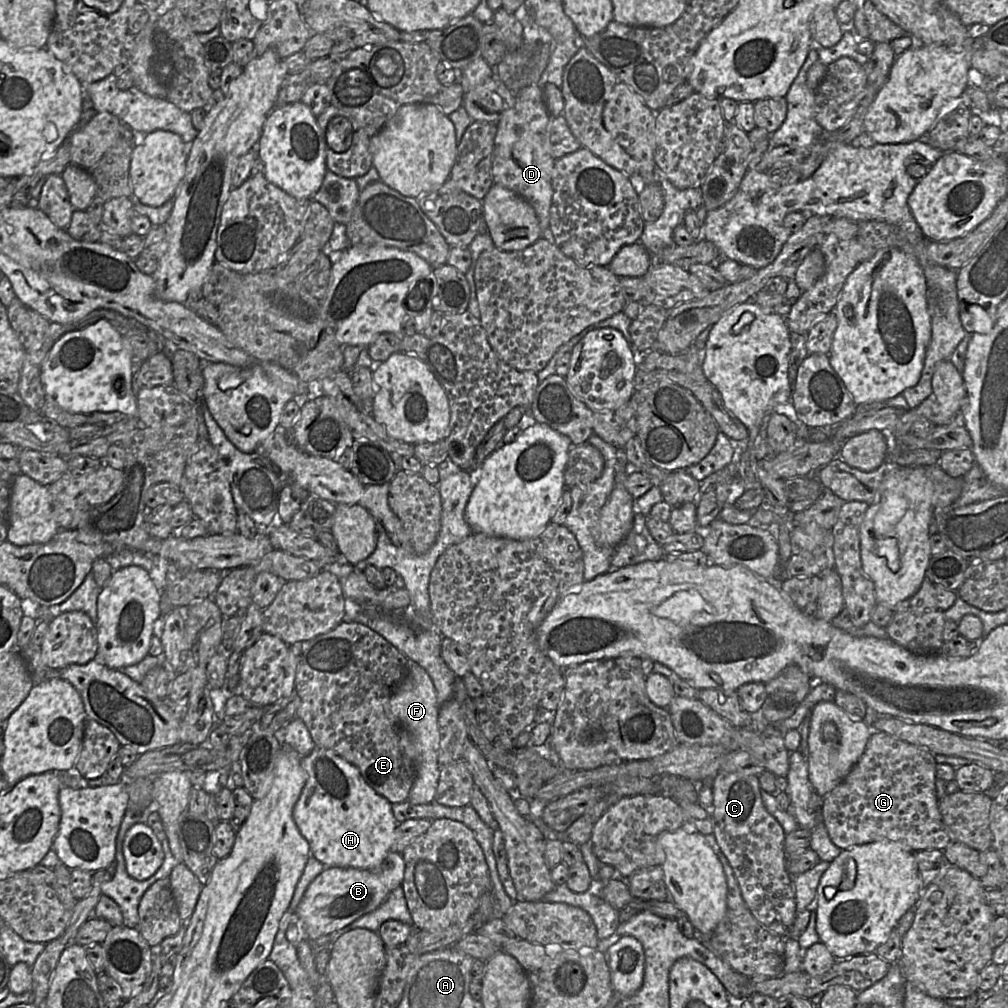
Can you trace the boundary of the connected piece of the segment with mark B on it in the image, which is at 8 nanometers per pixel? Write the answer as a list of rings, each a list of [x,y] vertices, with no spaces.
[[[391,851],[380,866],[372,870],[325,867],[310,883],[295,911],[308,940],[338,931],[377,909],[390,892],[401,885],[404,872],[405,862],[402,856]]]

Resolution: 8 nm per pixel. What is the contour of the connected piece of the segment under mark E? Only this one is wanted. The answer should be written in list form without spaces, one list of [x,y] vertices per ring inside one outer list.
[[[342,621],[331,631],[317,636],[312,640],[297,642],[290,646],[296,662],[295,691],[301,699],[301,704],[296,712],[306,725],[316,747],[333,751],[358,768],[365,782],[379,795],[386,798],[391,804],[408,800],[410,790],[415,780],[413,761],[408,758],[402,749],[402,736],[406,734],[392,719],[389,711],[389,701],[395,688],[405,679],[409,670],[410,660],[397,648],[390,644],[381,635],[369,627],[358,622]]]

